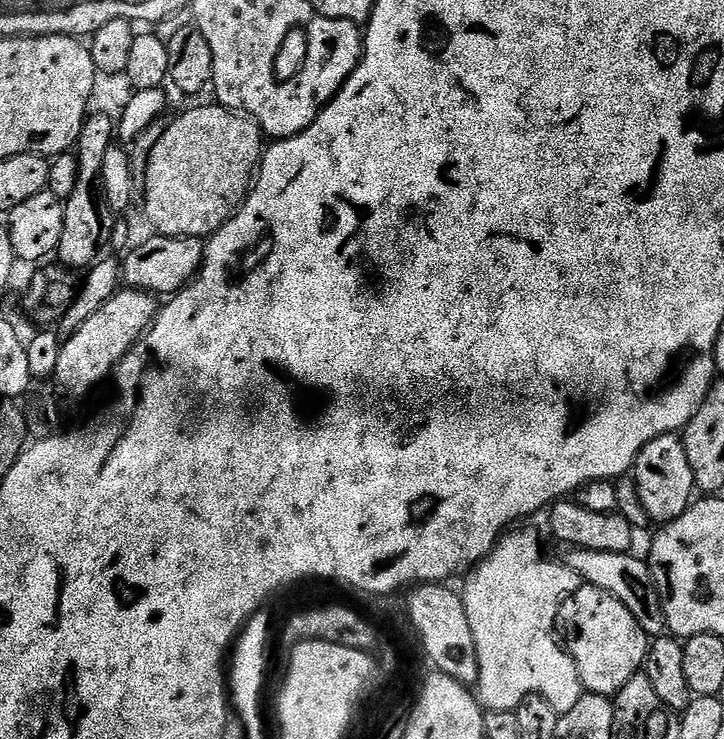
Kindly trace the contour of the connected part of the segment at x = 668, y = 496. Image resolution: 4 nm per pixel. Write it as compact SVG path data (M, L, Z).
M662 434L649 442L638 454L634 465L634 479L644 512L649 521L656 523L657 520L657 525L660 526L671 524L679 518L688 509L688 505L693 503L692 492L697 491L694 474L690 470L690 458L686 458L684 442L679 435Z

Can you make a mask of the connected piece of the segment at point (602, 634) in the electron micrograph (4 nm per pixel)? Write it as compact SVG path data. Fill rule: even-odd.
M581 586L573 596L565 596L560 605L558 632L572 655L580 681L587 691L615 697L622 686L636 676L648 658L650 637L642 630L638 618L610 594L597 588Z

